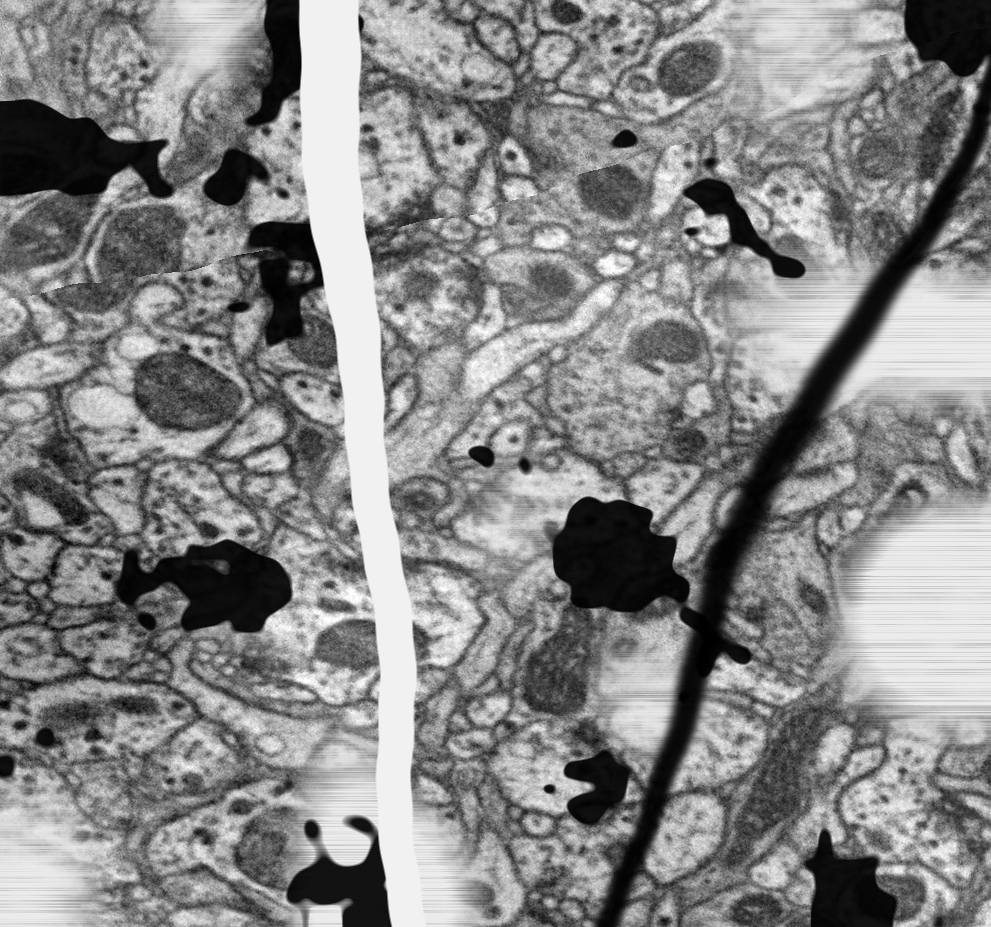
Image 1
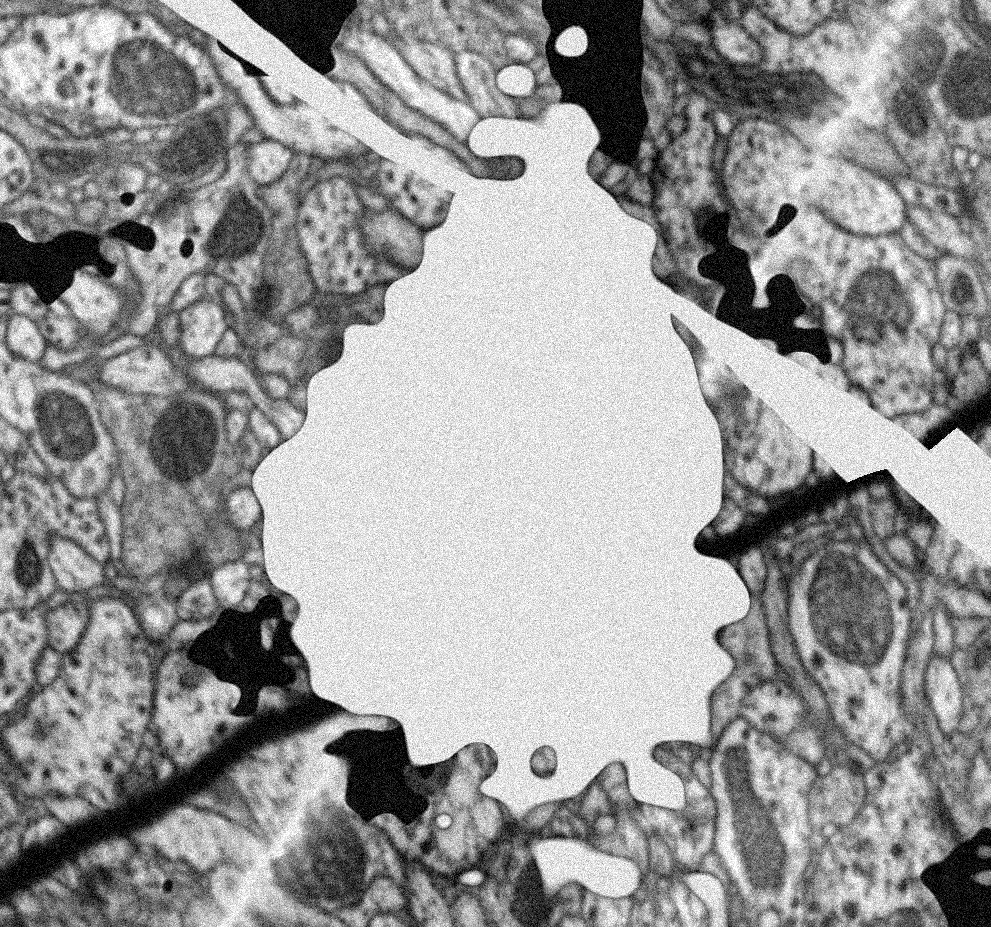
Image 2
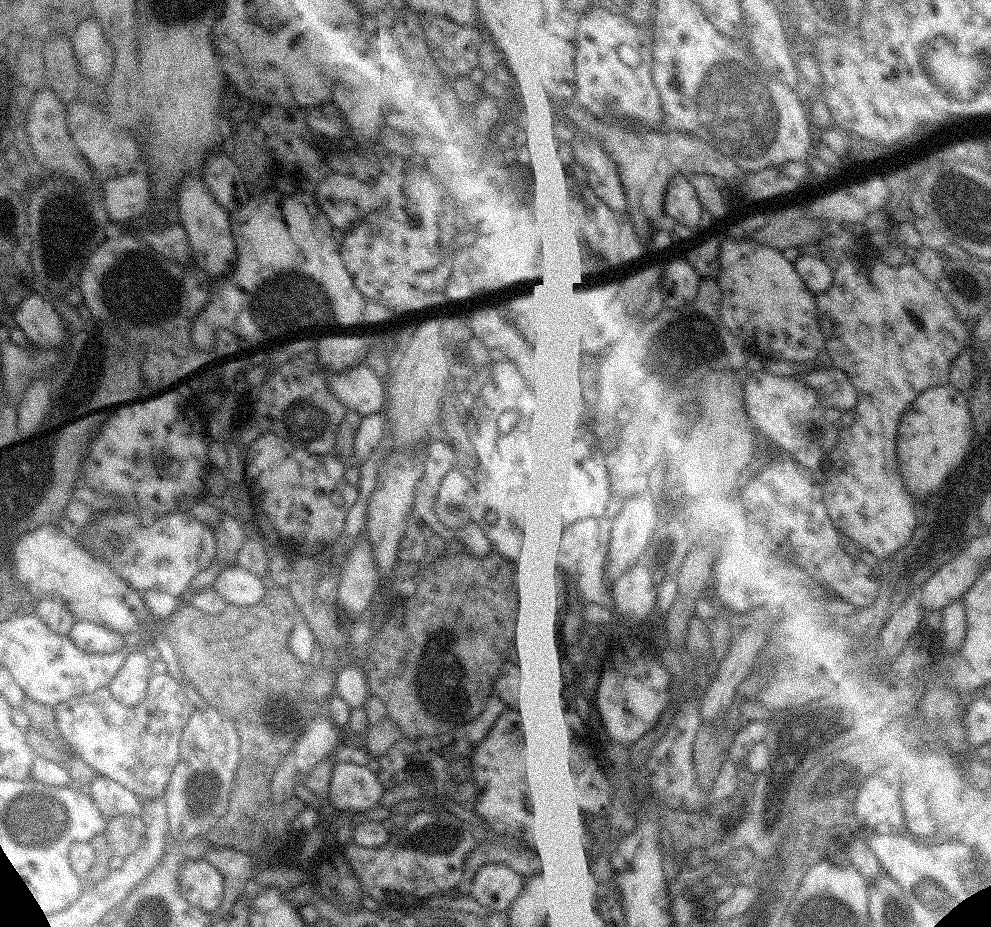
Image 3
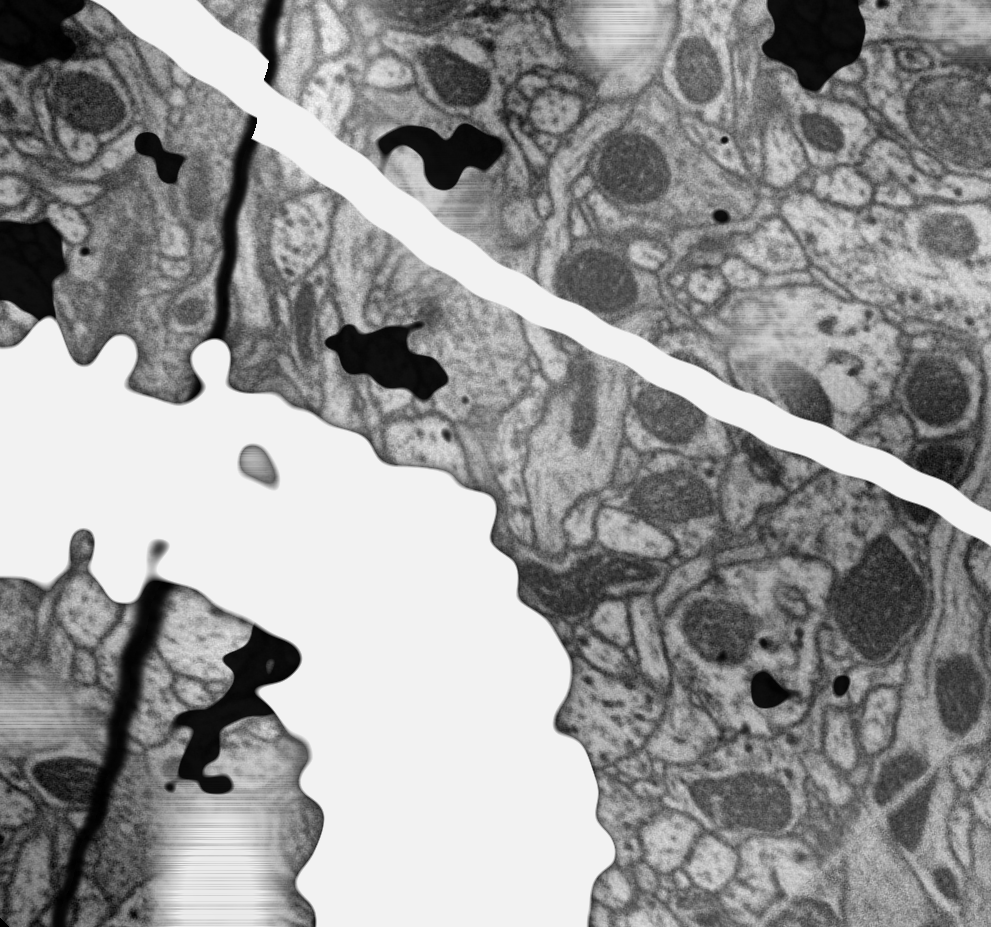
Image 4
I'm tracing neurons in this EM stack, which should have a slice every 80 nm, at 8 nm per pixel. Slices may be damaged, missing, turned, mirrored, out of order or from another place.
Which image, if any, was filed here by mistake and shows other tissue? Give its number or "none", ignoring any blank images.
none

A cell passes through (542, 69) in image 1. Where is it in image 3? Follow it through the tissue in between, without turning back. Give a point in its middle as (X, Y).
(129, 685)

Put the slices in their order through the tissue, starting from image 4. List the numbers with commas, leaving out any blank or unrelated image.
4, 2, 1, 3

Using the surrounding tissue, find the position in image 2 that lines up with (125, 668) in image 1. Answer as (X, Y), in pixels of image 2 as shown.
(703, 790)

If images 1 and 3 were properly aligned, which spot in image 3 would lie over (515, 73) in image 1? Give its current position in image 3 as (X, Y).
(134, 644)

